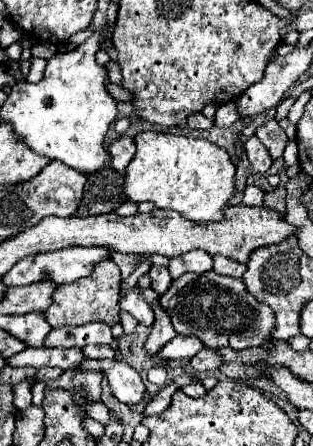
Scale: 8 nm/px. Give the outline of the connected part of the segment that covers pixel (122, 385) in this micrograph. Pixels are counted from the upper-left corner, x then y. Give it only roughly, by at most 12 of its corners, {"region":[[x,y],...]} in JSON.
{"region":[[115,360],[81,362],[81,370],[101,370],[113,396],[139,404],[145,386],[137,370]]}

